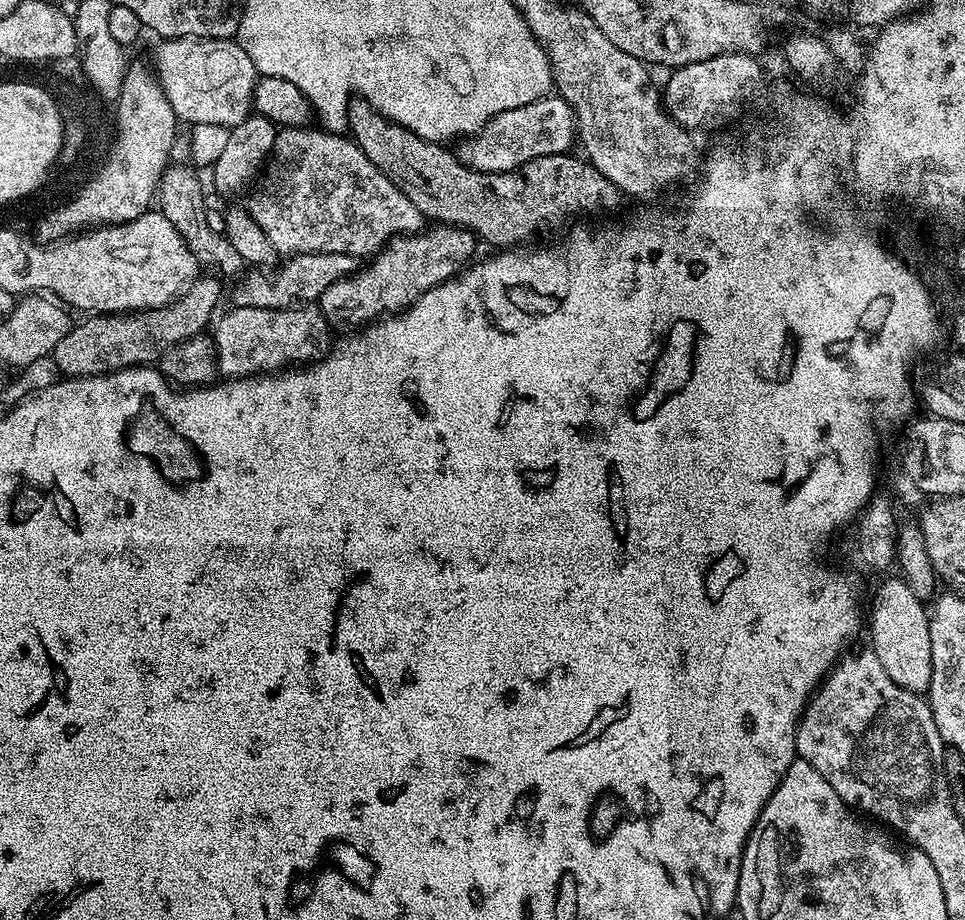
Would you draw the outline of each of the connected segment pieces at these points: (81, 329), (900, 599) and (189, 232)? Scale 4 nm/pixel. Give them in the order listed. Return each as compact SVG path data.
M204 275L193 280L165 308L150 308L123 314L89 315L81 324L79 321L73 326L66 338L58 342L58 346L54 346L51 363L56 363L57 370L61 372L59 375L64 378L101 376L104 372L117 372L123 368L155 365L164 352L203 333L213 323L212 311L220 300L221 281L215 275Z
M893 574L881 582L880 593L872 604L870 651L898 686L917 694L927 693L932 673L929 615L925 601L920 600L899 575Z
M176 162L164 171L158 189L158 210L163 216L170 218L174 230L178 230L178 234L182 234L182 242L186 242L190 254L194 254L194 258L200 261L205 269L211 270L220 278L225 278L224 276L239 277L245 271L246 263L239 256L238 251L231 248L231 244L224 234L210 230L204 213L206 207L204 188L200 185L195 170L187 168L187 166L187 163Z

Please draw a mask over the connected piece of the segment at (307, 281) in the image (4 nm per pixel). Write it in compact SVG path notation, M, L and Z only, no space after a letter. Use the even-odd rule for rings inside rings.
M297 252L289 255L273 276L264 270L252 270L241 275L235 281L236 289L232 292L231 303L237 308L254 306L255 308L291 308L304 306L312 300L319 301L320 296L328 286L334 286L344 276L357 271L357 257L346 254L326 254L325 252ZM285 260L288 260L285 262ZM280 270L280 272L278 272ZM252 272L252 273L250 273Z

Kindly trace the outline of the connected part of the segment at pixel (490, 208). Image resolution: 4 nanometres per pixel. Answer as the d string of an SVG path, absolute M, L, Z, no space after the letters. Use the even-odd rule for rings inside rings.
M356 98L348 105L348 127L351 139L357 146L414 202L414 206L429 221L442 224L451 224L454 228L467 228L475 232L481 241L488 244L497 244L500 250L509 246L520 246L532 236L532 232L540 232L543 228L556 228L559 224L567 222L571 216L579 212L608 212L616 208L622 201L622 193L614 186L614 182L607 180L598 169L589 164L587 159L579 155L572 156L568 152L562 154L550 154L542 158L534 158L522 166L518 166L509 172L479 172L470 166L466 166L455 153L443 143L434 140L424 140L420 133L406 130L402 124L393 124L380 113L378 108L373 108L369 101Z

